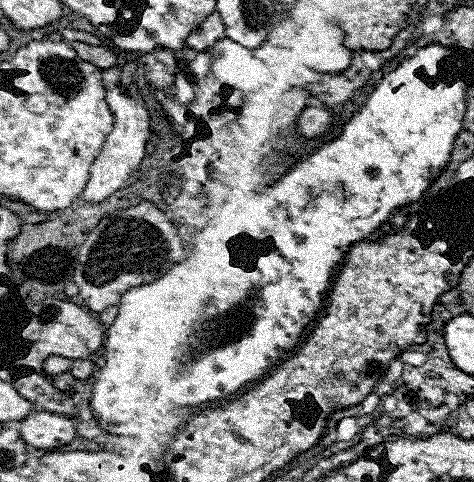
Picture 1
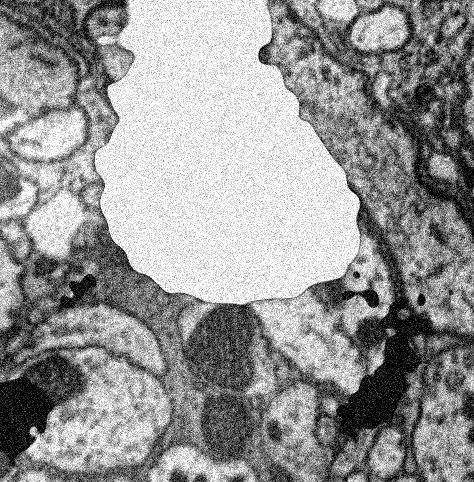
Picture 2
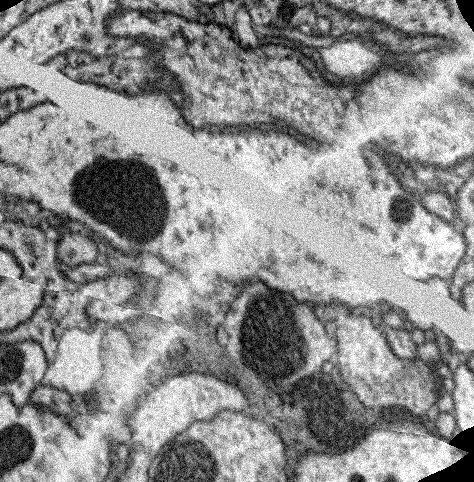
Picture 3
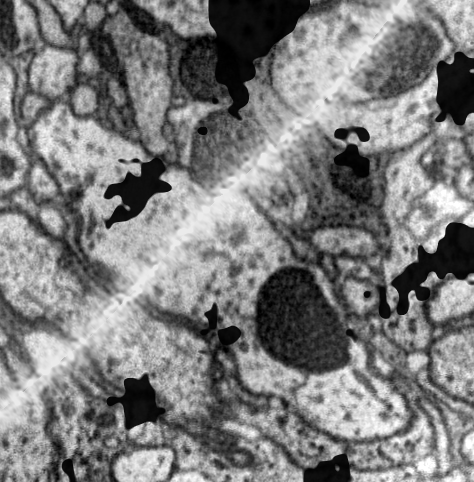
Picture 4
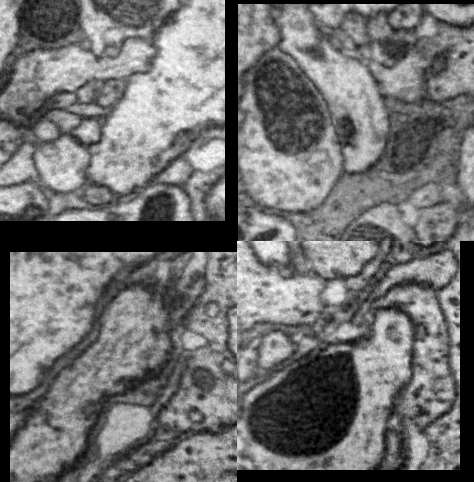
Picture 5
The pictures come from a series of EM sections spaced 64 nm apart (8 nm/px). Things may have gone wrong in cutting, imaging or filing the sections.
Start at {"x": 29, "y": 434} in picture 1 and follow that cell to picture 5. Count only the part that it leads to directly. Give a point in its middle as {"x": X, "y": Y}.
{"x": 63, "y": 165}

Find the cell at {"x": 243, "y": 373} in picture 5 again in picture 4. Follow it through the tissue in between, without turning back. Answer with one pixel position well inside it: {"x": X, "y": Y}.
{"x": 354, "y": 267}

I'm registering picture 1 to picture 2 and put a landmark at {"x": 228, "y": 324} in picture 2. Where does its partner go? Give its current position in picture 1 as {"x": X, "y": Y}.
{"x": 151, "y": 251}

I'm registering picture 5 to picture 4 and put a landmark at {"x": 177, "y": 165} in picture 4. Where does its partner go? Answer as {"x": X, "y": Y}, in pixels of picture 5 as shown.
{"x": 145, "y": 39}

